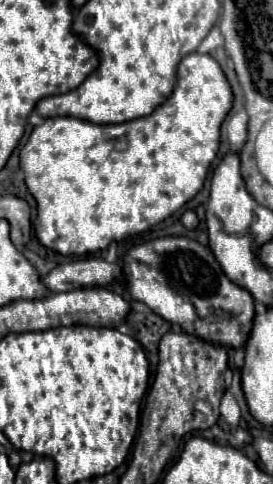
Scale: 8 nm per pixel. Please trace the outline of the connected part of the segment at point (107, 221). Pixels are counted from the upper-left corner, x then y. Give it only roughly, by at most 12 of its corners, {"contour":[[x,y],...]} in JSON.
{"contour":[[210,55],[120,125],[20,151],[40,245],[84,255],[186,205],[232,107]]}

